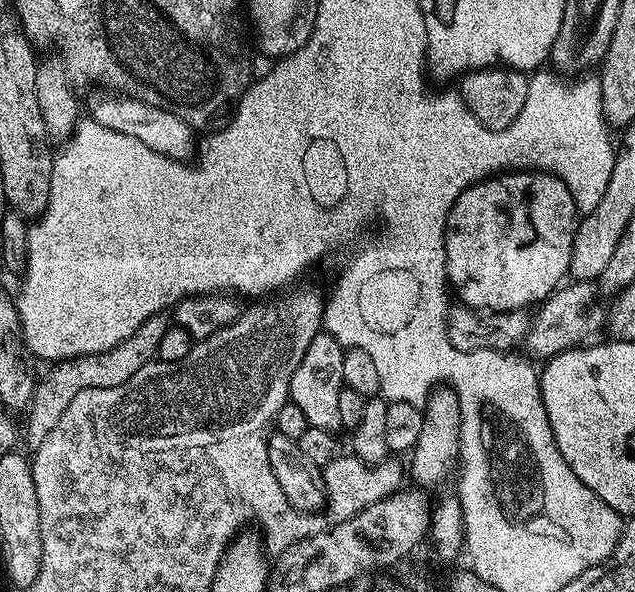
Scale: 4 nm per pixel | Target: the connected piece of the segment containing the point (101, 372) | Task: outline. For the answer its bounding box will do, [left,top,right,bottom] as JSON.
[25,313,169,449]

